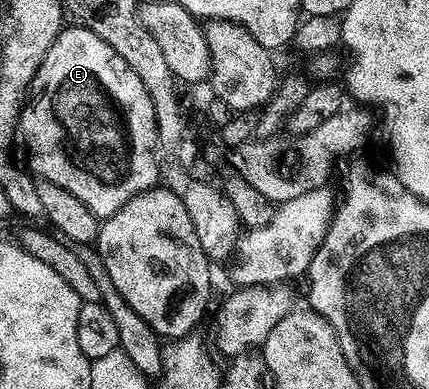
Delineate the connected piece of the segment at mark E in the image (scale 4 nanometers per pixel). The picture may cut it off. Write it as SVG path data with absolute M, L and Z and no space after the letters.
M85 26L69 27L61 29L34 76L20 112L18 134L24 137L28 149L27 169L37 179L58 184L58 188L78 196L96 218L103 220L160 182L154 104L134 68L106 40L94 36Z

